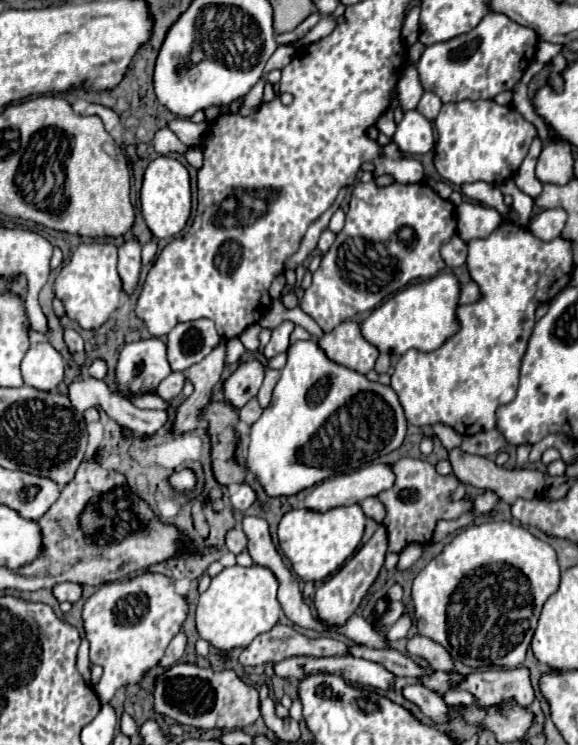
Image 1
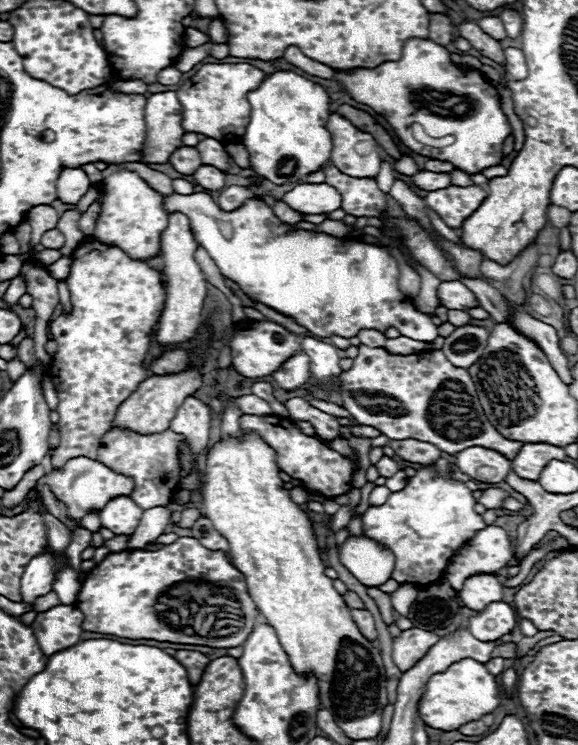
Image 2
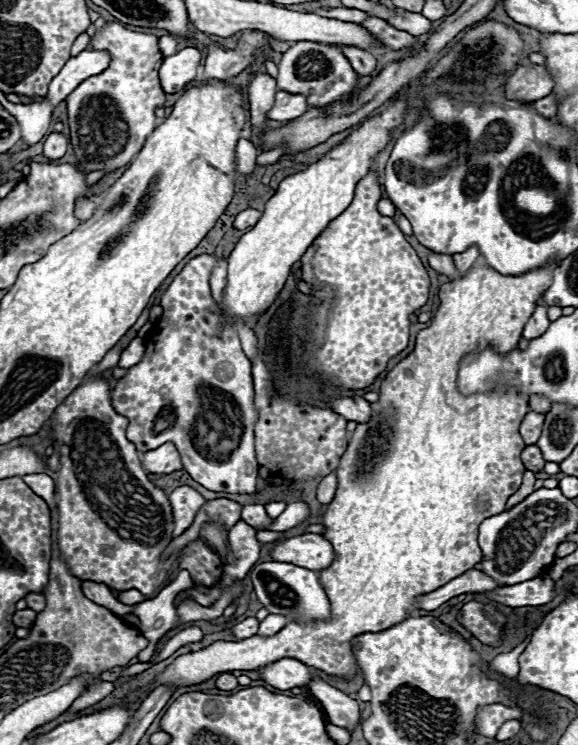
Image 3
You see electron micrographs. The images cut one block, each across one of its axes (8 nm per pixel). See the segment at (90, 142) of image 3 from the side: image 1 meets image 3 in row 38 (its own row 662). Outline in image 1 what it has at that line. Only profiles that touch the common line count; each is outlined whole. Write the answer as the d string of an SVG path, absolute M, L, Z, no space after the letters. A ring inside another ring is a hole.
M146 572L142 576L136 576L128 582L102 584L84 602L82 622L84 622L86 640L90 642L90 662L103 668L102 678L100 678L98 686L94 688L101 704L109 703L118 688L122 688L126 684L140 684L142 682L146 672L152 670L160 662L160 658L164 656L164 650L170 644L170 640L182 630L186 614L188 614L186 598L176 594L174 582L164 574L150 574L150 572Z

